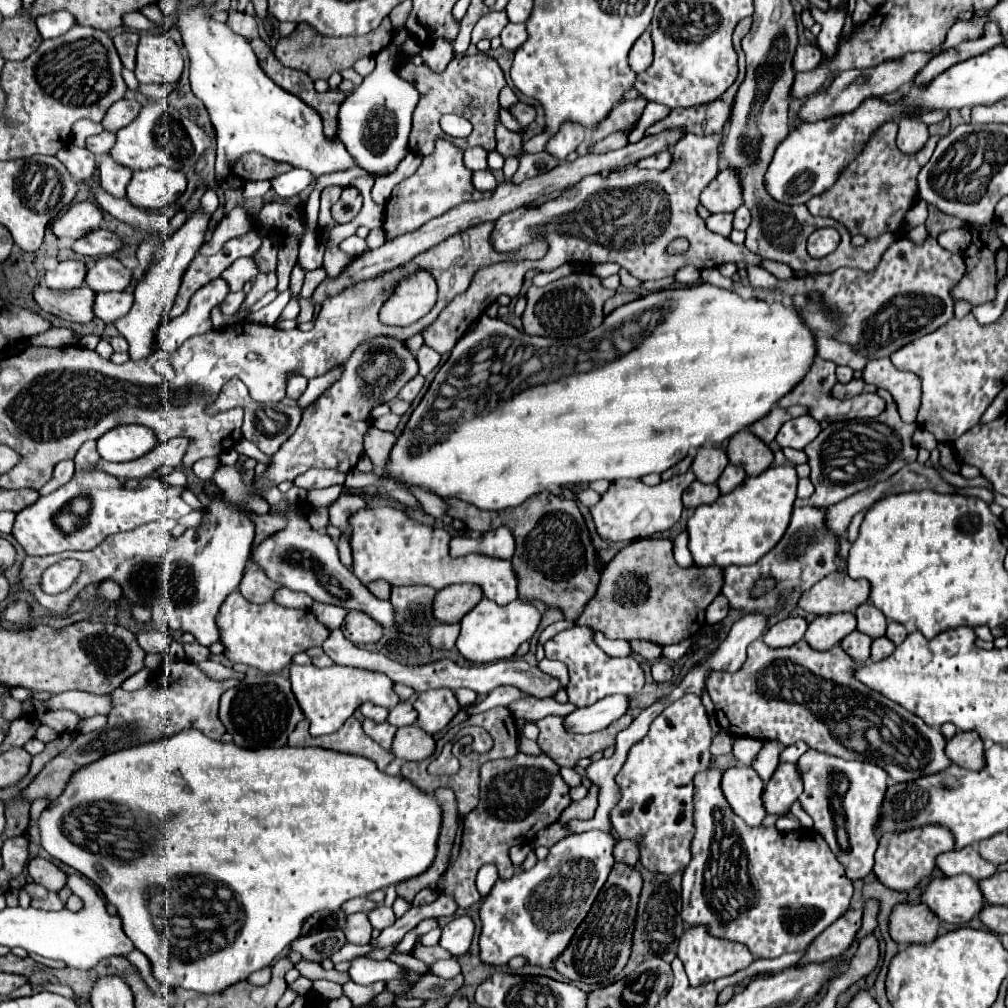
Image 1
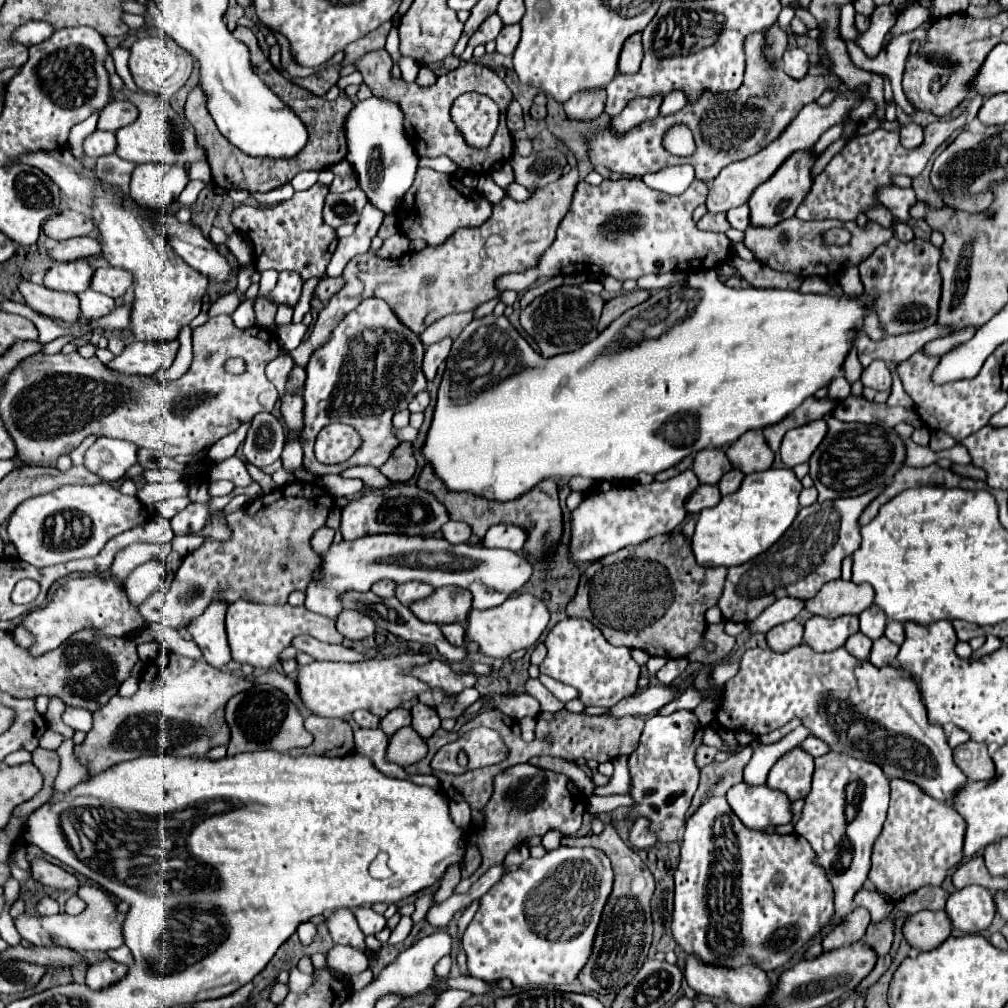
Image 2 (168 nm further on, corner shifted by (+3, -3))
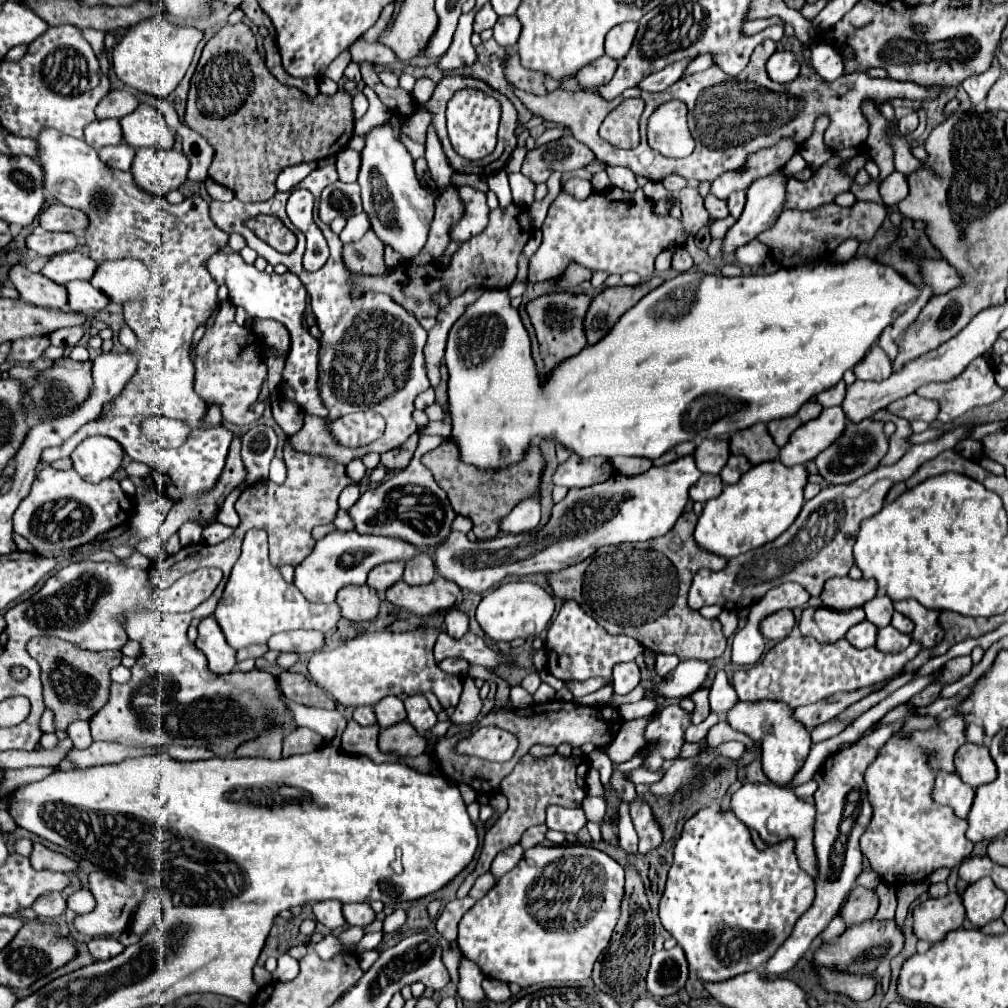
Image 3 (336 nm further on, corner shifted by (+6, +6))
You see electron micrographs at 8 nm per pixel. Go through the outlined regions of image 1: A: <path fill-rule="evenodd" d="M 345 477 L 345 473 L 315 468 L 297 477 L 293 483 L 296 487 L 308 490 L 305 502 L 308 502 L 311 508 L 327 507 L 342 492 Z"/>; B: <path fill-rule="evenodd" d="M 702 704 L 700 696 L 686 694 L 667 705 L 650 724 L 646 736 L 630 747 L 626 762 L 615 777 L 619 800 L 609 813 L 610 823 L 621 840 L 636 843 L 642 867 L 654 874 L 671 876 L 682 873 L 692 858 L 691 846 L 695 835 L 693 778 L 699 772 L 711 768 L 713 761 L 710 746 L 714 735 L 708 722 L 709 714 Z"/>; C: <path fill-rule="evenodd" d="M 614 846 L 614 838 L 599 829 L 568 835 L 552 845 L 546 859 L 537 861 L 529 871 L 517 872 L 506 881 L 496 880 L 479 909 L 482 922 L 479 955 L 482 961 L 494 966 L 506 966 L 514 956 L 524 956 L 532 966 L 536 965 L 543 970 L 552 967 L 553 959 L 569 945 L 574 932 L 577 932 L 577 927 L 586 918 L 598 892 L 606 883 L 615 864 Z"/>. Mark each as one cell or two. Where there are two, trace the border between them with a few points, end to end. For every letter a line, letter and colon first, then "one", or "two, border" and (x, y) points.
A: two, border (342, 484), (331, 484), (308, 491)
B: one
C: one

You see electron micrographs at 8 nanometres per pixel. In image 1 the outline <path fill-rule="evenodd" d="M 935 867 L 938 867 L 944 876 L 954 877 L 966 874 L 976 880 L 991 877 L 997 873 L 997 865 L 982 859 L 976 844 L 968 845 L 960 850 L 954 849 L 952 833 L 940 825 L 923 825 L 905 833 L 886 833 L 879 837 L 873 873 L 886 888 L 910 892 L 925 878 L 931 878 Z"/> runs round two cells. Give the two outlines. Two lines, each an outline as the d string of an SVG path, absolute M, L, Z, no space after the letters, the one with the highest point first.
M923 825L900 834L886 833L879 837L873 873L886 888L910 892L913 888L917 888L925 878L931 878L935 868L935 857L938 854L953 851L953 849L952 833L940 825Z
M976 844L953 851L938 854L935 857L935 867L938 867L944 876L954 877L955 875L966 874L973 879L994 876L997 873L997 865L993 865L980 857Z

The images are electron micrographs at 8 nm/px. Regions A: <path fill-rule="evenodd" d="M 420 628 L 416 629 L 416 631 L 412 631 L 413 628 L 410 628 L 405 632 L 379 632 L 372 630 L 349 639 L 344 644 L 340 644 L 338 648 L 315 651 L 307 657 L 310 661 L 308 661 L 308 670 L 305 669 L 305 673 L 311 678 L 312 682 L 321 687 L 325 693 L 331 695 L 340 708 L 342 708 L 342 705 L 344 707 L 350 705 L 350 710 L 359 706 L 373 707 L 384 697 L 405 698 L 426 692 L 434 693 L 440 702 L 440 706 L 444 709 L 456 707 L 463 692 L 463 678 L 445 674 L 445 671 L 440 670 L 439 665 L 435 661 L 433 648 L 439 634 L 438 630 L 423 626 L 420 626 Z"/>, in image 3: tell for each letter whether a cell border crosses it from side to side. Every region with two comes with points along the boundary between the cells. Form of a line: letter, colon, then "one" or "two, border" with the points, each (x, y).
A: one

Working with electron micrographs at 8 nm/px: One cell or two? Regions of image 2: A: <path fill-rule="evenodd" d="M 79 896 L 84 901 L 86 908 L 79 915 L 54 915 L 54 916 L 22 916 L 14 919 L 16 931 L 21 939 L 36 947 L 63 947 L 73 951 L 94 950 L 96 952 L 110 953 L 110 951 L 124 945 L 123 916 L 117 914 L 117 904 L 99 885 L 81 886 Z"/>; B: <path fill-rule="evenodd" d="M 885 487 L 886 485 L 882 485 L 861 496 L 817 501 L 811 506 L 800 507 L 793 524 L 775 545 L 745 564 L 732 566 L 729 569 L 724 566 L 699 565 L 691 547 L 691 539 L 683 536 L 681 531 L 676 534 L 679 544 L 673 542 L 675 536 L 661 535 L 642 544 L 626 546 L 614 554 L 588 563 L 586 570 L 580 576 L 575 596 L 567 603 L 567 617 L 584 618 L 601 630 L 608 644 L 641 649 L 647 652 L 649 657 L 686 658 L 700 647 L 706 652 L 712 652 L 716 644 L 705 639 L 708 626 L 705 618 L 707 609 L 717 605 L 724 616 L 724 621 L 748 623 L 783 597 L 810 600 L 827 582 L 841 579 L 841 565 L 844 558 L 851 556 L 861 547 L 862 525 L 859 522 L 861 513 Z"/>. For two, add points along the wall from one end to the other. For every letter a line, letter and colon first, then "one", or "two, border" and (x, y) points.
A: one
B: two, border (728, 569), (722, 590), (716, 600), (717, 604)

